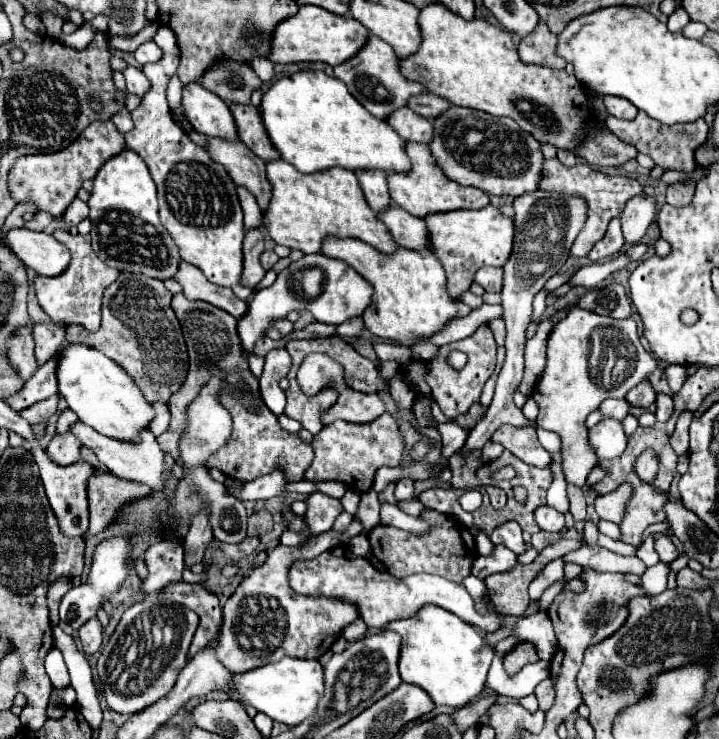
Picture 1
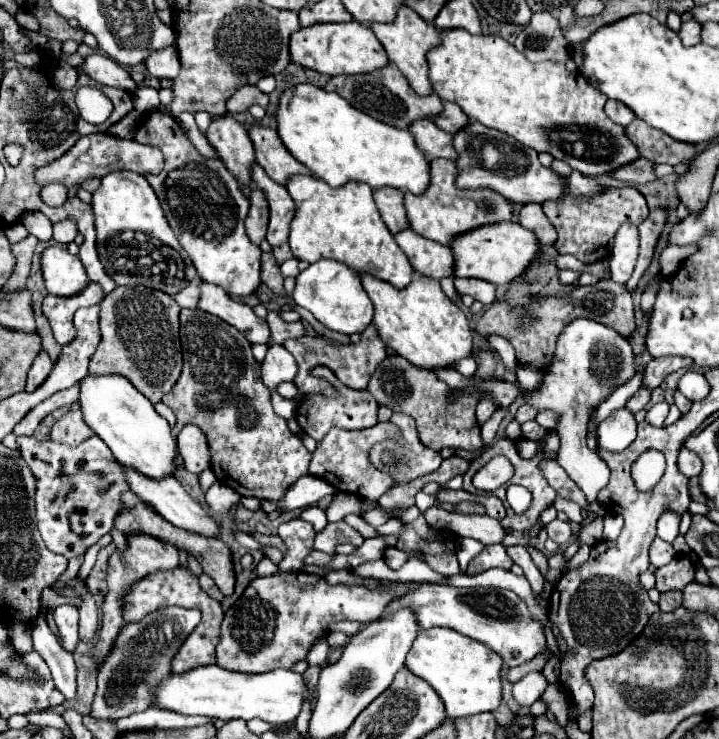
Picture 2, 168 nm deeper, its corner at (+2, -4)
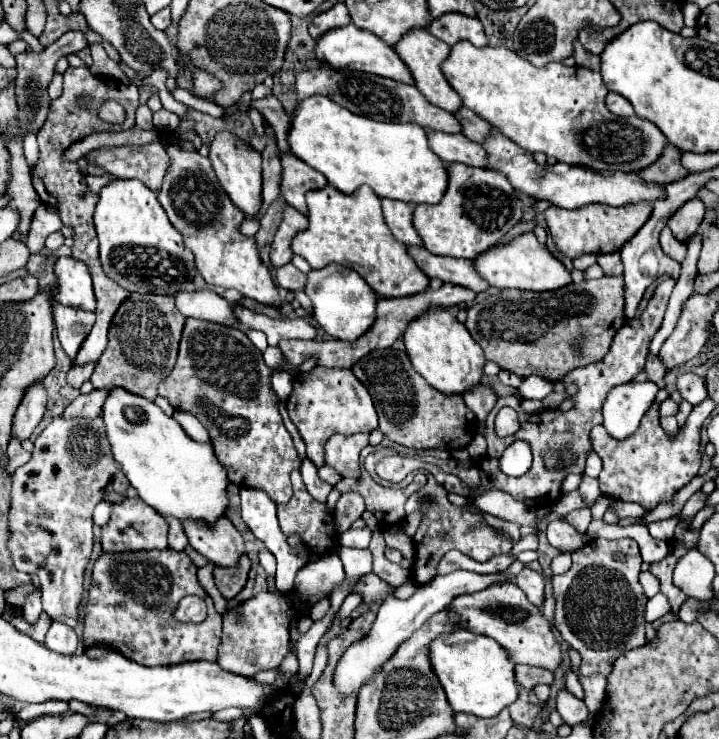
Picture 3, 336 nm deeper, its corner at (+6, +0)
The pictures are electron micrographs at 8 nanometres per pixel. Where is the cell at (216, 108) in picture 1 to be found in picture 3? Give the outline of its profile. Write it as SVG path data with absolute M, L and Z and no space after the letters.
M220 131L216 141L210 147L210 161L216 171L216 177L234 203L246 217L256 217L262 209L262 161L260 155L250 149L246 143L236 139L230 131Z

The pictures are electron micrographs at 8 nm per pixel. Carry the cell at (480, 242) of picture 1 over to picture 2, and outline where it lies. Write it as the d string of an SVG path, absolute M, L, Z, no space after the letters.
M500 221L488 223L484 227L476 227L466 231L464 235L456 235L448 245L454 253L454 277L480 277L494 285L506 285L512 279L518 279L528 263L536 257L538 239L532 231L524 229L516 221Z

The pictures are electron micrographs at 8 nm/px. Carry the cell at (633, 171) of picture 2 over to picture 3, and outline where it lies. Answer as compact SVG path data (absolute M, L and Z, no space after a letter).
M668 145L664 149L664 155L660 155L660 159L652 167L640 171L638 175L642 179L648 179L648 181L654 181L660 185L668 185L668 183L674 183L678 179L684 179L688 175L688 171L682 167L680 155L682 155L680 149Z

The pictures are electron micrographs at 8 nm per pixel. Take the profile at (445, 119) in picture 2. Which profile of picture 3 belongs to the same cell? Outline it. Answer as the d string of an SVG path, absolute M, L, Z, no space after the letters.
M462 107L462 111L456 113L456 117L462 123L462 133L472 139L474 143L484 143L484 139L492 133L492 125L486 123L482 117L478 117L472 109Z

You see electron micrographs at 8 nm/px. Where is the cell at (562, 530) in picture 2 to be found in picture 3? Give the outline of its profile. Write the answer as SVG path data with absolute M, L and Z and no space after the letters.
M564 519L552 521L546 529L546 535L548 535L548 543L552 547L556 547L558 551L562 551L562 553L574 553L574 551L578 551L586 545L586 535L578 533Z

